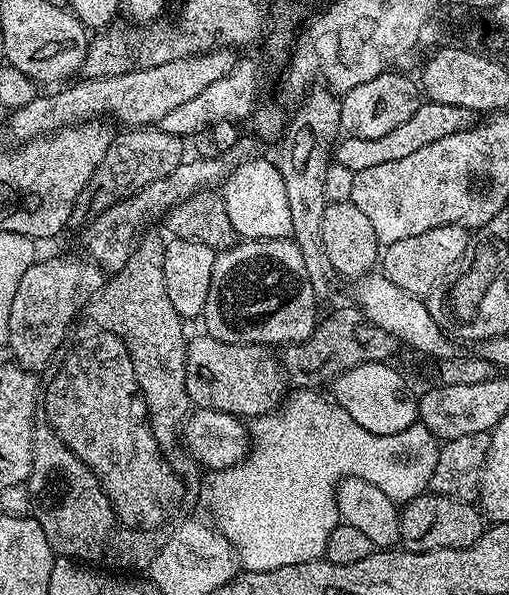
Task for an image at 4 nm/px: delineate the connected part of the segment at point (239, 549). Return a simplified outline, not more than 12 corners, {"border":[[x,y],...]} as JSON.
{"border":[[314,389],[248,427],[204,503],[247,571],[323,558],[348,475],[427,494],[438,436]]}

